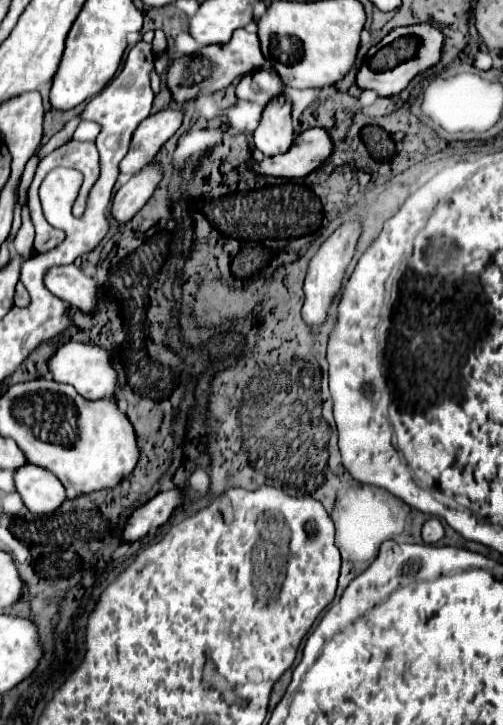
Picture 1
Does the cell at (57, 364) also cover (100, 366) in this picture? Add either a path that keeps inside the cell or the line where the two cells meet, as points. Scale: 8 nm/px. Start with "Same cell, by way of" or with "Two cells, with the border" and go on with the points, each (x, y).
Same cell, by way of (79, 365)

